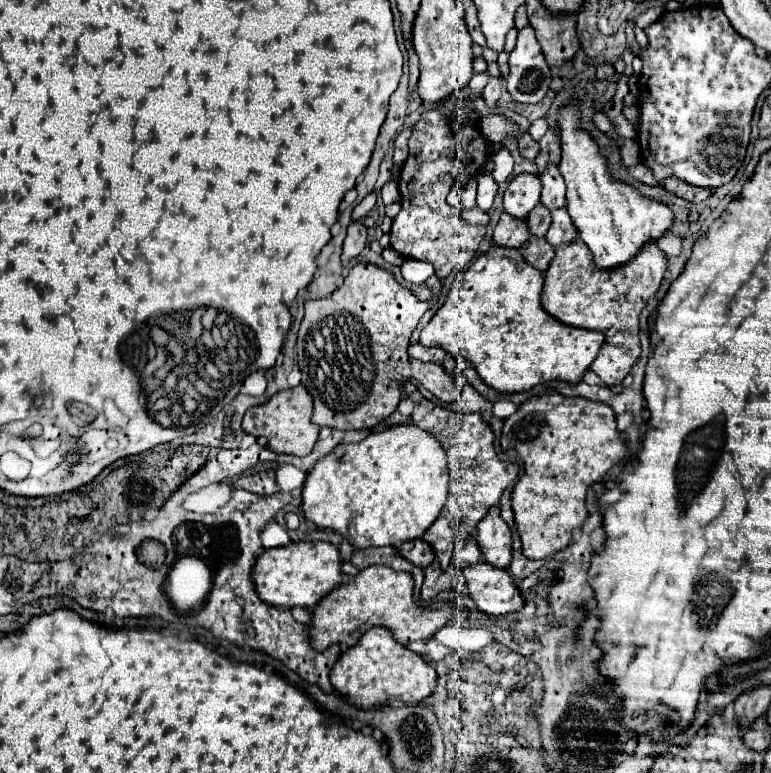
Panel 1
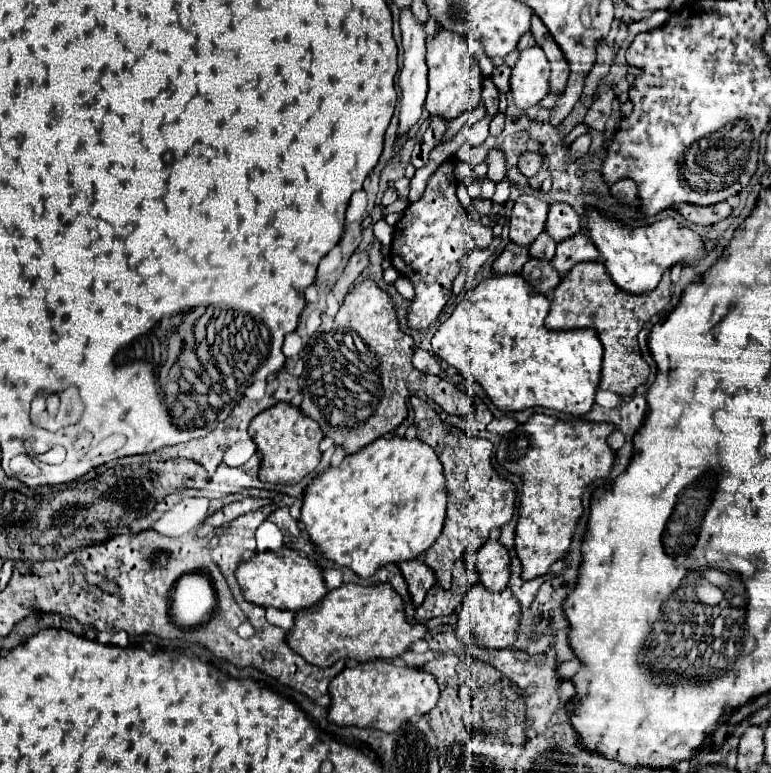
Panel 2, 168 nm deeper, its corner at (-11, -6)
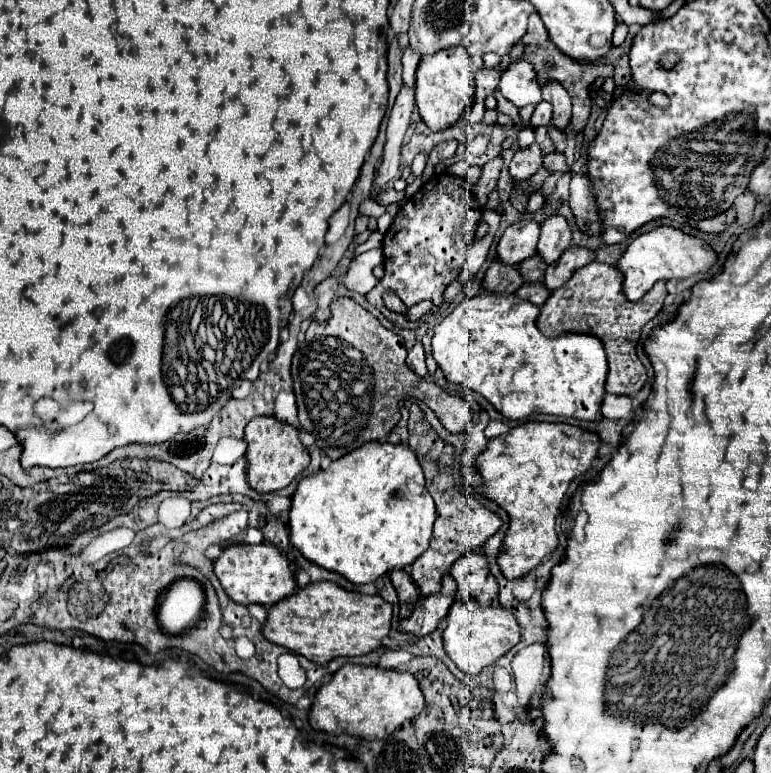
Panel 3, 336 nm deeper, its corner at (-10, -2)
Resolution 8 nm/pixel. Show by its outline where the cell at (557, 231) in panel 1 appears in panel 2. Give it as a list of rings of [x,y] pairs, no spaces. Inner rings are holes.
[[[578,232],[576,236],[558,244],[552,266],[554,270],[558,270],[560,276],[564,276],[566,272],[570,272],[570,268],[574,268],[574,264],[596,262],[596,260],[600,260],[598,248],[594,248],[594,242],[590,240],[590,236],[586,236],[584,232]]]

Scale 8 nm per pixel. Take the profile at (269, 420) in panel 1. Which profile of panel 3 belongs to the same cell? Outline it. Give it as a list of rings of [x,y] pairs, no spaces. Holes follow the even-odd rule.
[[[275,416],[253,418],[245,428],[247,442],[247,480],[257,492],[275,492],[289,486],[309,466],[309,452],[299,438],[299,428]]]

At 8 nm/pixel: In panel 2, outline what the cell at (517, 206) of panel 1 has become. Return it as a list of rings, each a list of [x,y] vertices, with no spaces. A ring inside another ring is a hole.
[[[520,196],[512,208],[510,216],[510,242],[518,246],[530,246],[542,232],[546,224],[548,204],[534,196]]]

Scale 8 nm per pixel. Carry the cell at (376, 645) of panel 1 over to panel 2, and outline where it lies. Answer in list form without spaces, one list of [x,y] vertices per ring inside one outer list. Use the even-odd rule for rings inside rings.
[[[382,660],[360,662],[354,668],[344,668],[328,688],[330,708],[328,722],[338,726],[376,728],[382,732],[394,732],[412,716],[428,714],[440,696],[440,688],[432,674],[420,668],[408,668],[404,664],[392,664]]]

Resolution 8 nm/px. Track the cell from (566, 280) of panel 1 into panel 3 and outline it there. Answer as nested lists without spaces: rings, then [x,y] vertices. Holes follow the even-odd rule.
[[[591,262],[579,268],[571,276],[571,280],[567,280],[561,288],[553,290],[547,302],[541,306],[537,328],[545,336],[559,336],[561,332],[585,332],[597,336],[605,346],[609,362],[605,390],[609,394],[633,396],[647,382],[647,370],[635,354],[635,344],[639,340],[643,324],[663,308],[667,288],[665,280],[659,280],[641,300],[631,302],[623,294],[623,278],[623,274],[615,266],[601,262]]]

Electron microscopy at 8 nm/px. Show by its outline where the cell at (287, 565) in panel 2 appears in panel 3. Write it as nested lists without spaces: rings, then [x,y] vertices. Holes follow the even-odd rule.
[[[263,542],[257,546],[249,546],[249,544],[227,546],[223,556],[215,560],[215,574],[221,580],[229,598],[245,606],[247,604],[273,606],[299,590],[291,562],[281,554],[277,546],[269,542]]]

